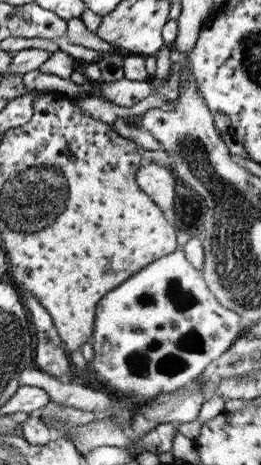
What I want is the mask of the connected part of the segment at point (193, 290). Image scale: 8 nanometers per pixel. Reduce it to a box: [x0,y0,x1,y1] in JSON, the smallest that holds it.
[87,247,241,406]

